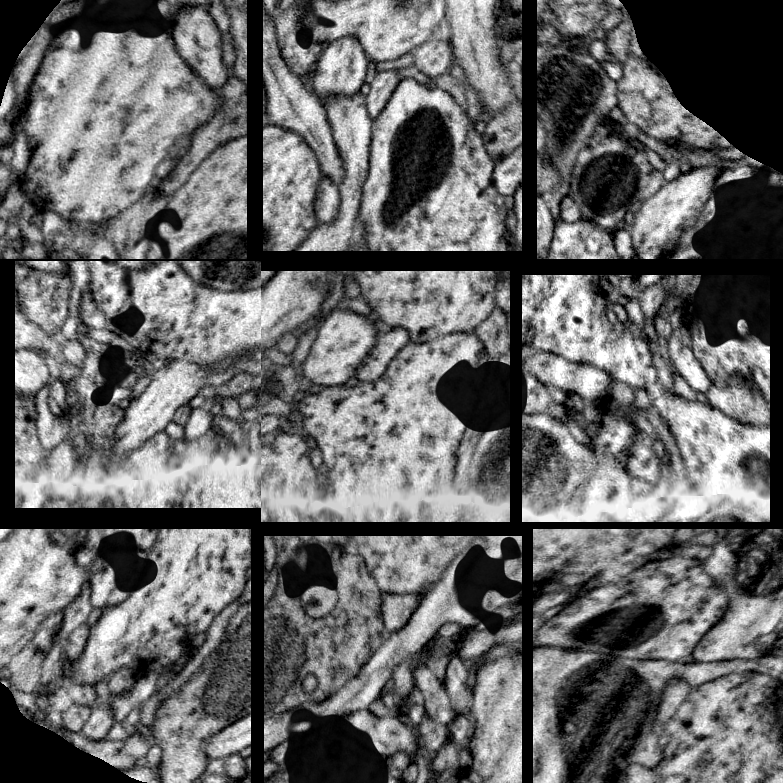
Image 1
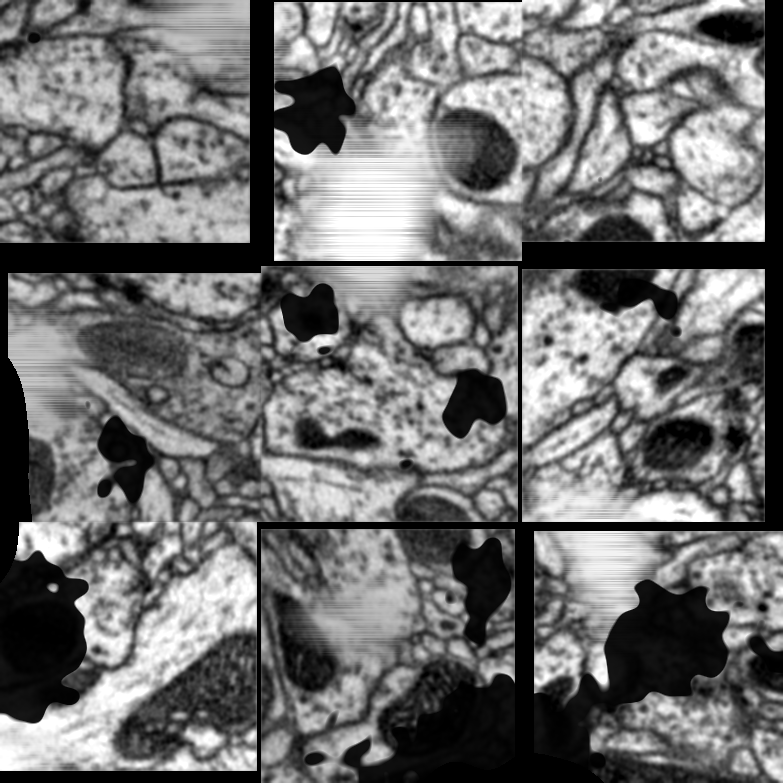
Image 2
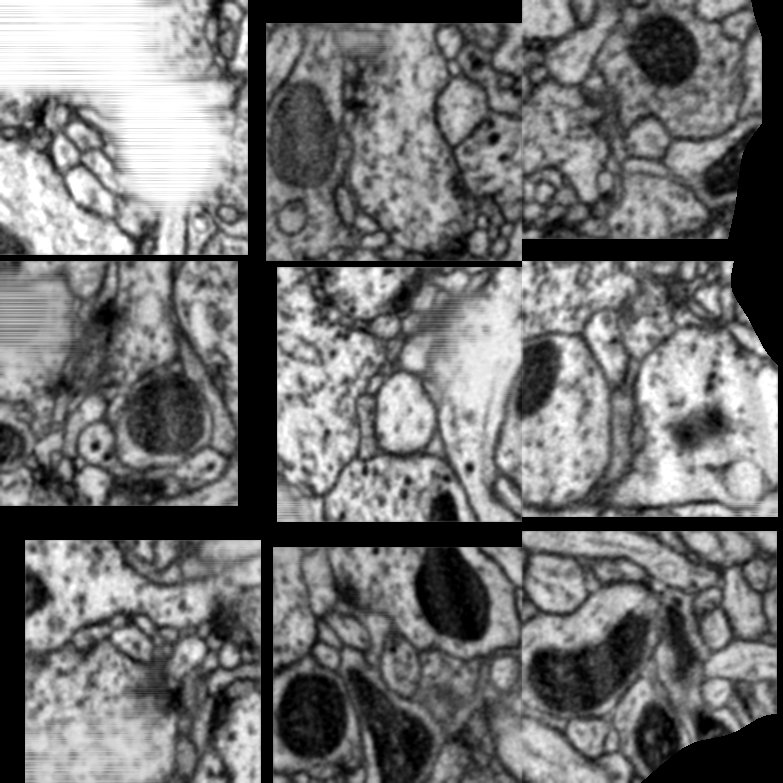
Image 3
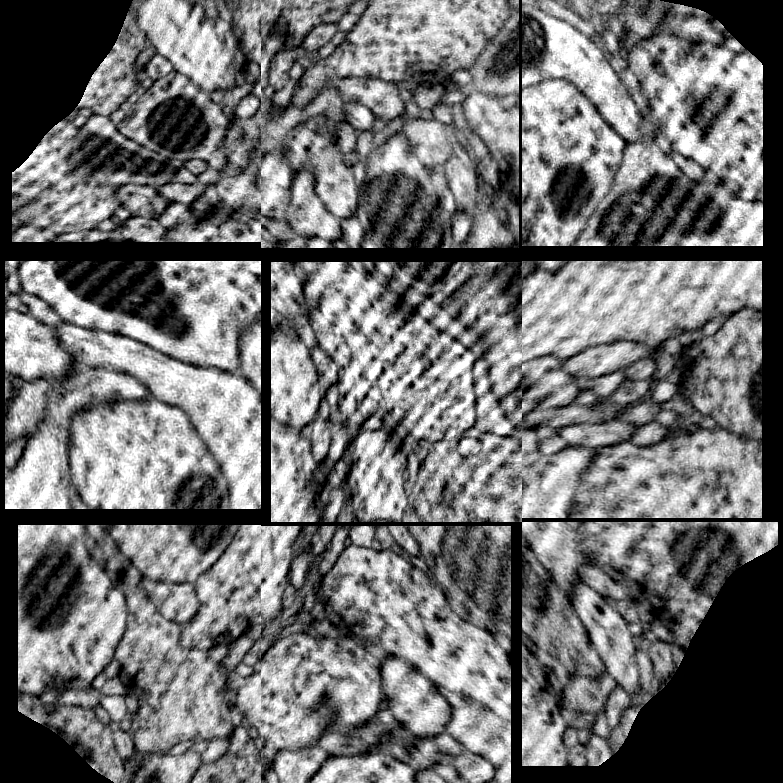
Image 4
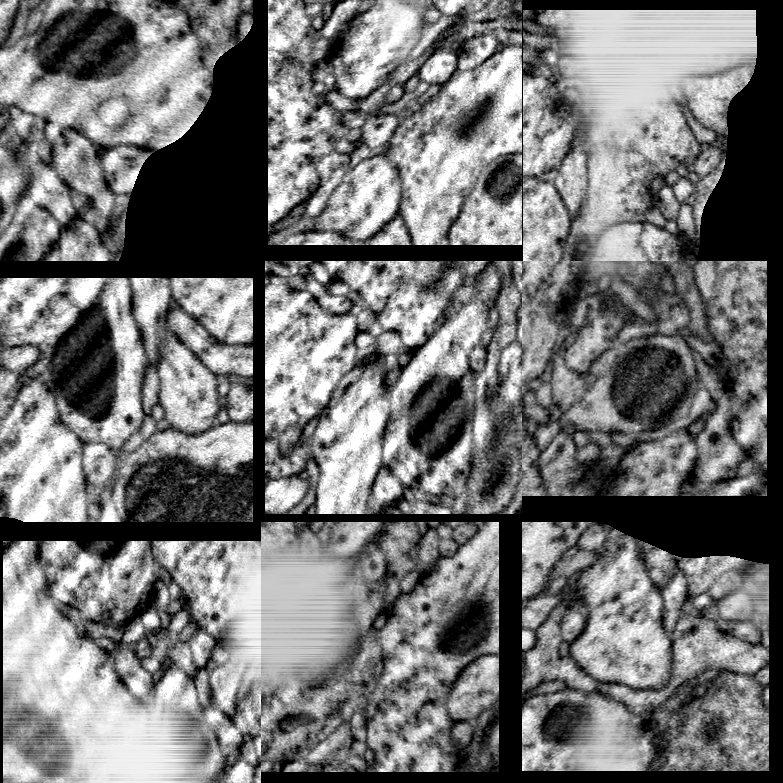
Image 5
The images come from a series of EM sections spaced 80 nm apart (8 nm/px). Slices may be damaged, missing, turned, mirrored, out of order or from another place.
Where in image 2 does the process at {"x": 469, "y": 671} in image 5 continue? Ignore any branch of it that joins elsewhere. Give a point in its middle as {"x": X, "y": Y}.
{"x": 131, "y": 160}

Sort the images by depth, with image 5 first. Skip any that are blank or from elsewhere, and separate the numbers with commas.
5, 4, 3, 1, 2

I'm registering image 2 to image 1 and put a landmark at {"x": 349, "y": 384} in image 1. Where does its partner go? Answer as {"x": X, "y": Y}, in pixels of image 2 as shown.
{"x": 418, "y": 351}

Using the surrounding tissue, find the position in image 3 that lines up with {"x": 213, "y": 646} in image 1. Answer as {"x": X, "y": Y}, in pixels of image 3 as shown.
{"x": 340, "y": 122}

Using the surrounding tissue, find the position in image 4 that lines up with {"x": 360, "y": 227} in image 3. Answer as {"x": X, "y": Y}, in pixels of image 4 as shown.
{"x": 392, "y": 538}

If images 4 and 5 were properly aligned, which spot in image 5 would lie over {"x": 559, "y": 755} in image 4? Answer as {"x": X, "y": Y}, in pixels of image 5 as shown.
{"x": 475, "y": 551}

